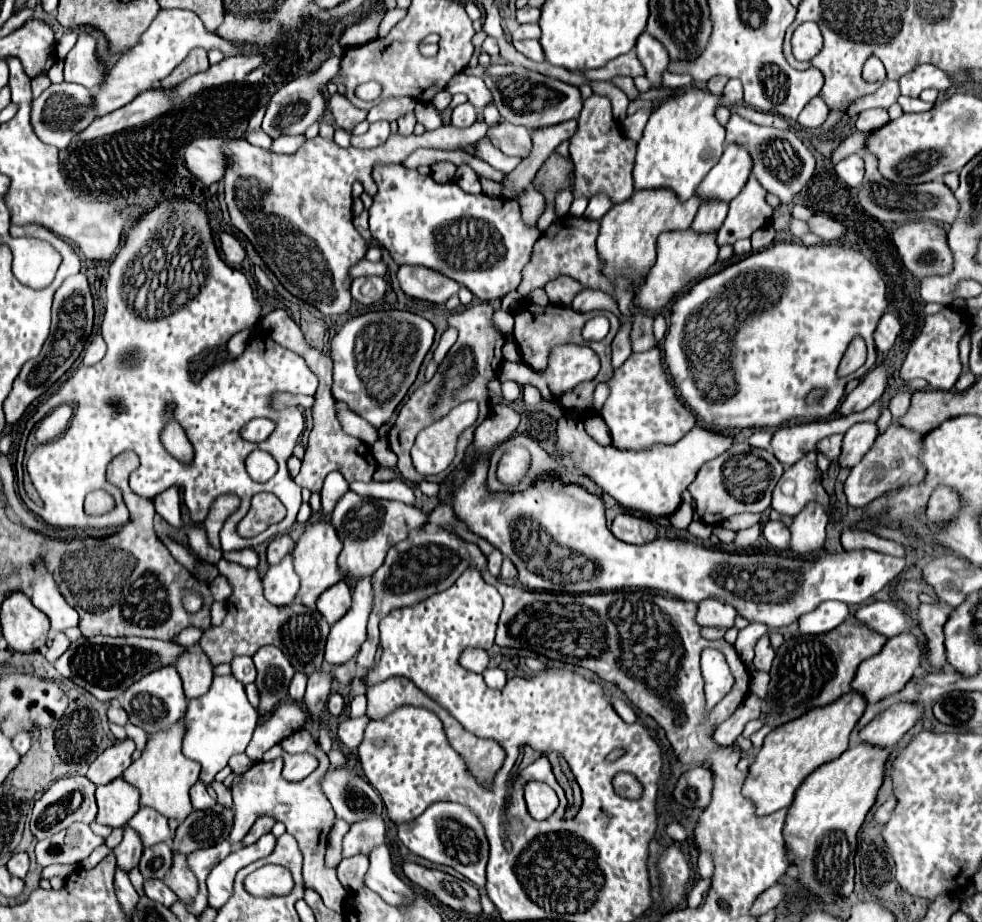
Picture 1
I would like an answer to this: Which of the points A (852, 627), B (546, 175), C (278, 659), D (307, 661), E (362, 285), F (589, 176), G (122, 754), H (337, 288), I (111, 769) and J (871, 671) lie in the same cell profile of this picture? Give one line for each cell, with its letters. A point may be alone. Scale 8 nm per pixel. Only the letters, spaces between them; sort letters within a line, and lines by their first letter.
A
B
C
D
E
F
G I
H
J

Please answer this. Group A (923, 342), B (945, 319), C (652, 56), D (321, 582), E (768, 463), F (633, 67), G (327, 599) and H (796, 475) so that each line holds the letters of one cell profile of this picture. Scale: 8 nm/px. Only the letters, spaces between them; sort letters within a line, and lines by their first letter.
A B
C
D
E
F
G
H

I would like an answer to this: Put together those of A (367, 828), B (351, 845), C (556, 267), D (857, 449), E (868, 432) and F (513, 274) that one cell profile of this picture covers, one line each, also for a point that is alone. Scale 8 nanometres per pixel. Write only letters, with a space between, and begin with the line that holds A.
A B
C
D E
F

